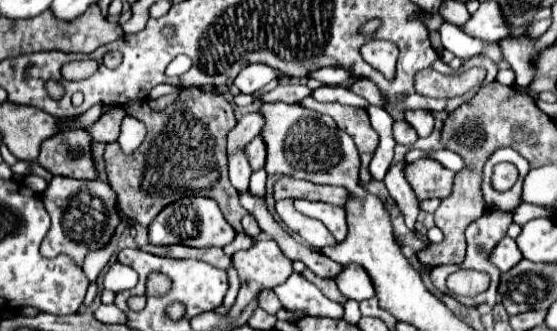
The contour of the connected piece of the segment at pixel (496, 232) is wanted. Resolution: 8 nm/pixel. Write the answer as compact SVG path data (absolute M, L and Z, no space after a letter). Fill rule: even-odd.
M486 213L466 229L468 249L466 249L466 259L460 267L486 271L488 275L492 275L492 283L490 283L490 289L486 289L484 293L480 293L474 299L458 297L462 303L466 301L466 305L472 305L472 307L478 307L482 303L490 303L490 305L496 303L496 289L498 289L498 281L500 281L500 271L496 267L492 267L486 257L488 257L488 251L506 235L506 229L510 227L510 223L512 223L512 215Z

